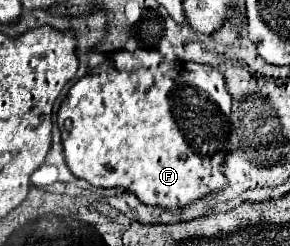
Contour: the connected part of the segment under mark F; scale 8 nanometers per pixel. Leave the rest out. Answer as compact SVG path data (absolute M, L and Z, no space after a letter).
M136 49L136 51L114 51L106 55L106 63L92 69L90 75L82 77L76 85L72 85L72 89L68 91L68 97L64 99L60 113L58 113L58 127L62 131L62 145L64 145L64 157L66 163L70 167L70 171L88 181L90 185L96 187L120 187L126 191L132 191L136 195L136 199L144 205L150 207L160 207L164 211L174 211L174 209L184 209L190 203L202 199L204 195L216 191L216 189L224 189L228 187L228 179L222 173L222 165L230 153L228 149L228 141L232 135L232 125L230 125L230 109L232 109L232 95L230 91L226 91L226 81L222 77L222 73L218 73L216 69L208 67L208 65L200 65L200 63L192 63L192 61L168 61L166 57L162 57L158 51L146 51L146 49Z

